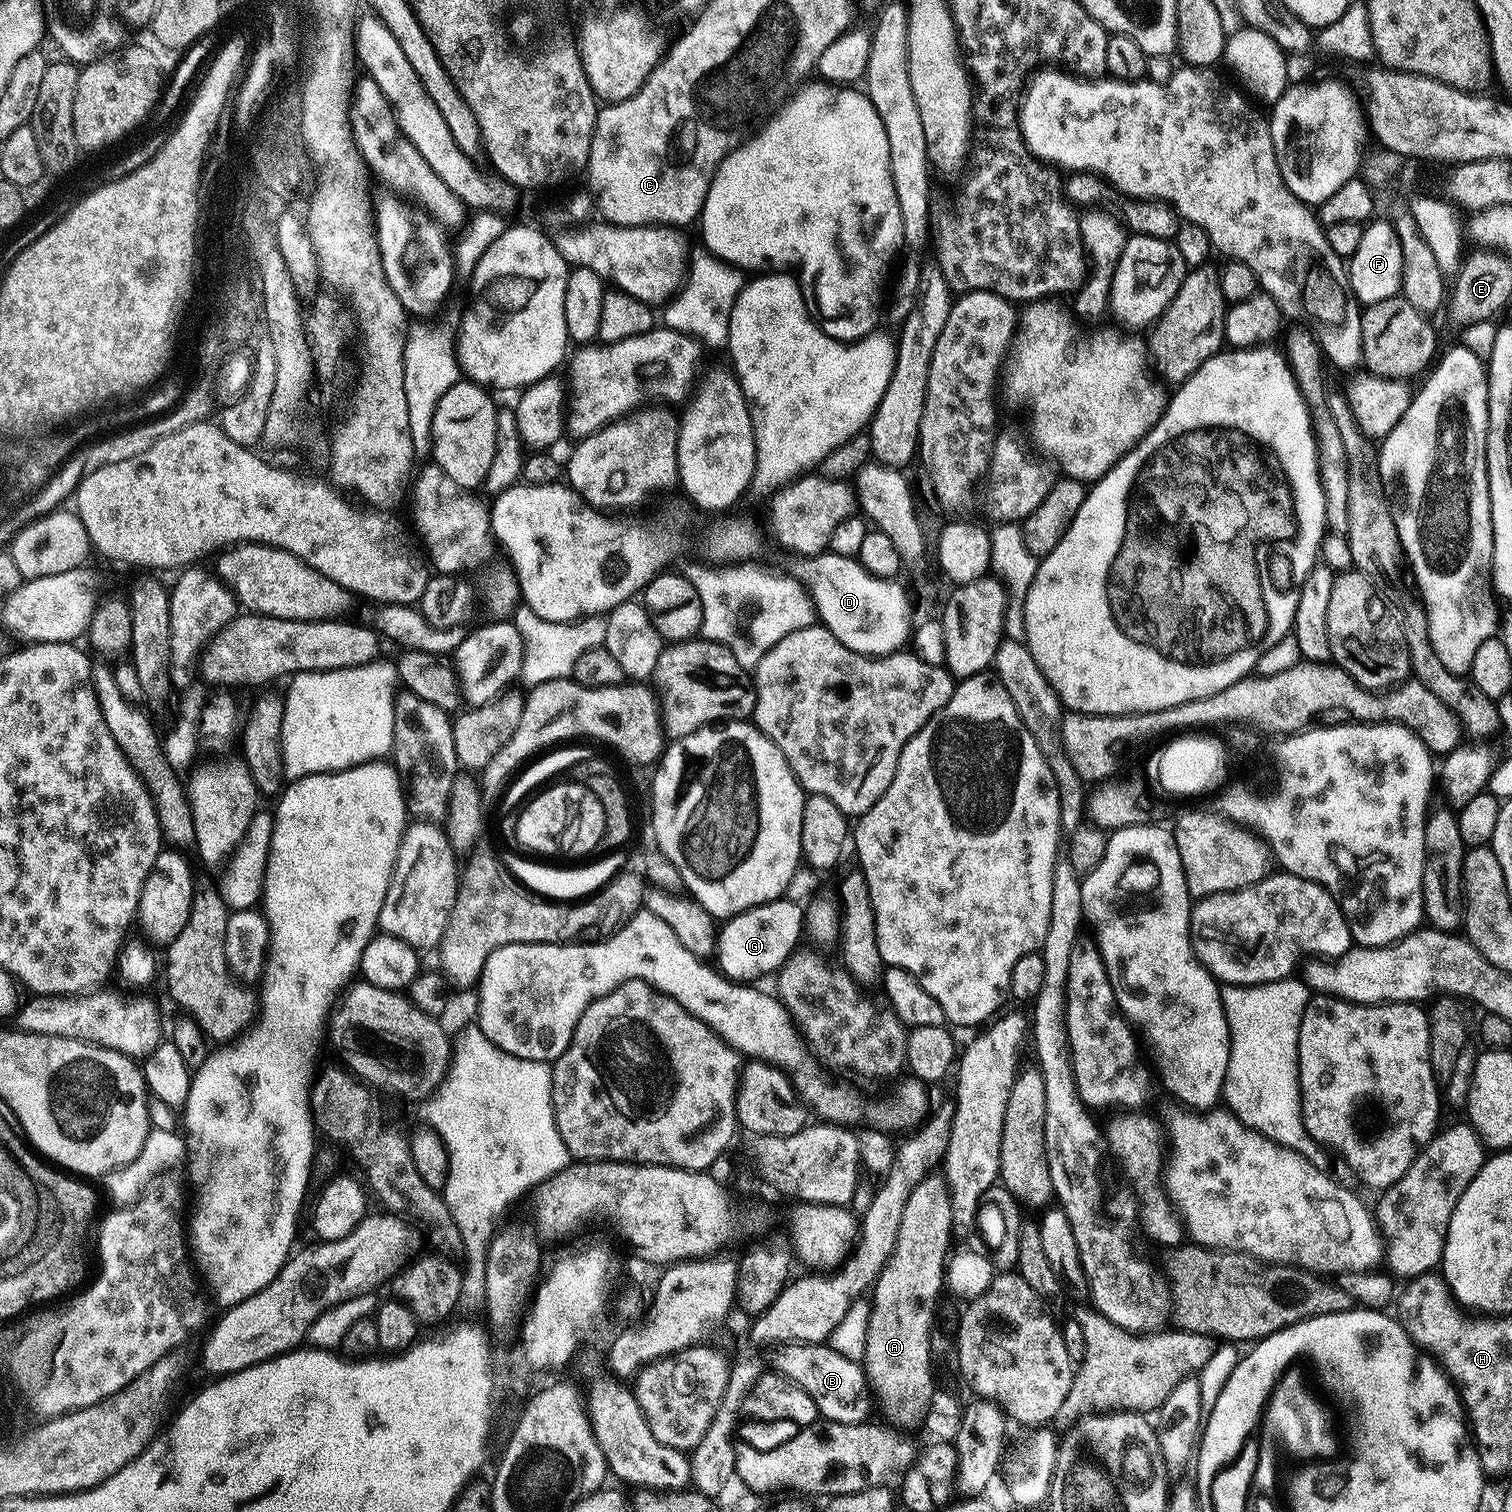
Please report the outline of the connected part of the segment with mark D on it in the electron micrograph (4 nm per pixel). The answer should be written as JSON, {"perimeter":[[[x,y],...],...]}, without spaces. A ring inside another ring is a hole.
{"perimeter":[[[830,550],[819,556],[805,556],[795,561],[795,579],[799,580],[812,600],[819,623],[850,650],[863,656],[889,656],[909,643],[914,628],[912,608],[904,588],[895,579],[887,580],[870,574],[860,561],[839,556]]]}

